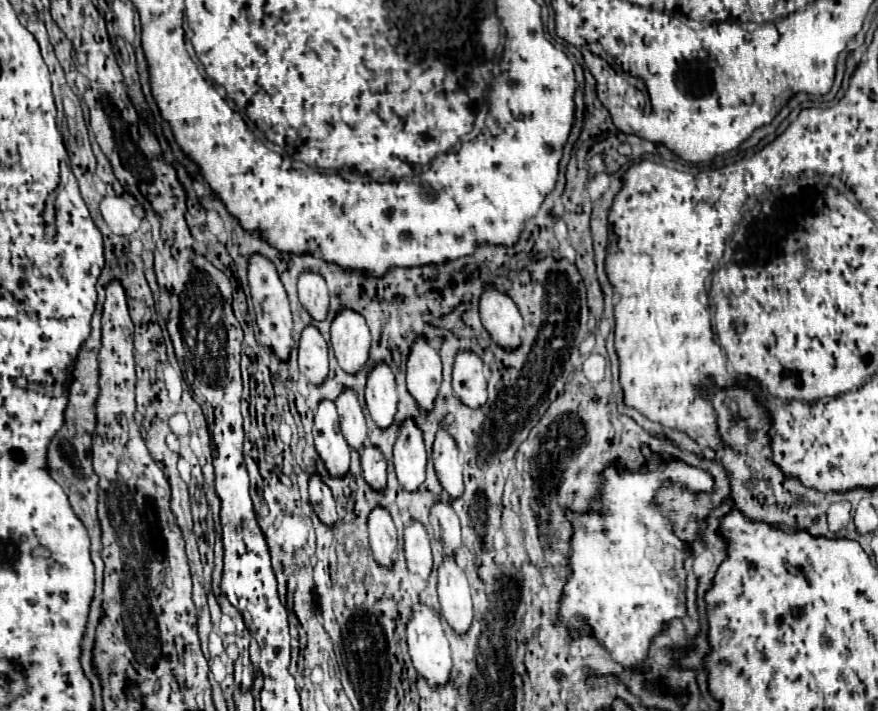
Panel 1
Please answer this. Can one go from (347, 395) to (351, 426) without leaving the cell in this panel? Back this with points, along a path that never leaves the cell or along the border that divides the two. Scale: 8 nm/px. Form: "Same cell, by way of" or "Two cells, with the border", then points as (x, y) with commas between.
Same cell, by way of (350, 411)

